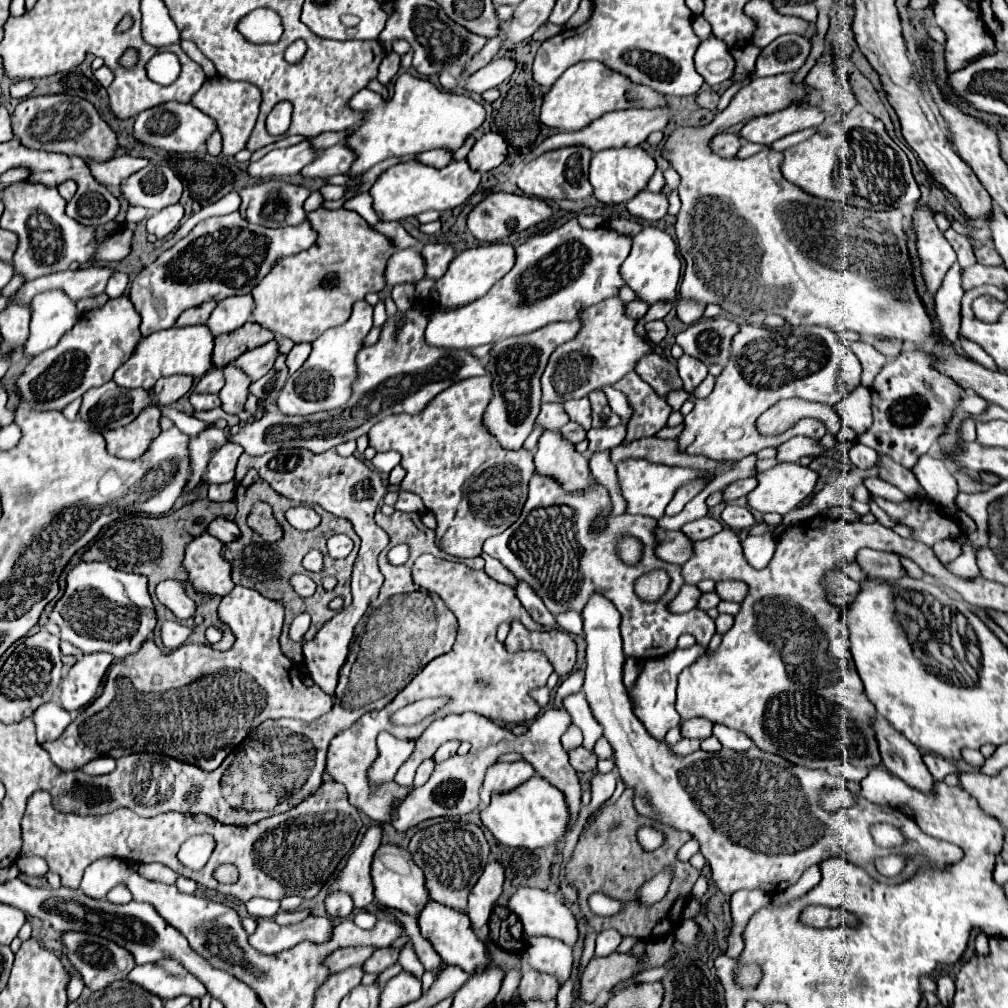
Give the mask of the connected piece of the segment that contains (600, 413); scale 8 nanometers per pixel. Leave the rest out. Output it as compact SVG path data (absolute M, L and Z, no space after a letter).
M601 390L591 392L589 400L591 400L591 408L593 408L591 428L613 428L613 426L619 426L623 422L621 416L617 416L611 410L611 406L607 404L607 398L605 398L605 394Z

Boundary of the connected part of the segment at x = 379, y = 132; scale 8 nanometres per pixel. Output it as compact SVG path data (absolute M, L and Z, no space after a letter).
M401 74L395 82L395 94L389 102L383 102L379 94L363 88L359 90L353 98L351 98L351 108L353 110L361 110L365 112L365 120L363 124L347 138L347 146L355 152L355 162L351 166L351 176L359 176L365 170L369 170L371 166L375 166L377 162L385 160L385 158L393 158L393 156L405 156L405 154L419 154L431 148L449 148L449 150L457 150L461 148L461 144L465 142L465 138L469 134L473 134L485 120L485 108L475 102L473 98L465 96L465 94L453 94L453 92L443 92L437 90L429 80L421 80L415 78L411 74Z

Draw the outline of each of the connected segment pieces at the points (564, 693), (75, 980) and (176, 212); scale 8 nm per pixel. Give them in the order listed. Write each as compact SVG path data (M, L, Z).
M573 672L569 678L565 678L565 682L561 682L561 686L557 688L555 692L555 700L553 700L553 706L555 708L561 708L563 706L563 700L571 694L577 694L583 686L583 674L581 672Z
M71 976L71 980L67 982L67 998L69 1000L77 1000L79 998L79 994L83 992L83 980L81 980L81 976Z
M173 204L169 208L163 208L147 220L147 232L155 234L157 238L165 238L167 234L177 230L181 218L183 218L183 206L181 204Z

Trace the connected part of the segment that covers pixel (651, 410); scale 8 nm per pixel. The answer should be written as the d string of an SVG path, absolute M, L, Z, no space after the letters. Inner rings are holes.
M635 372L623 376L619 382L613 384L613 388L621 390L627 396L633 410L633 416L627 422L627 436L623 440L625 444L653 436L667 424L671 406L663 398L659 398L651 390L651 386L645 384Z

